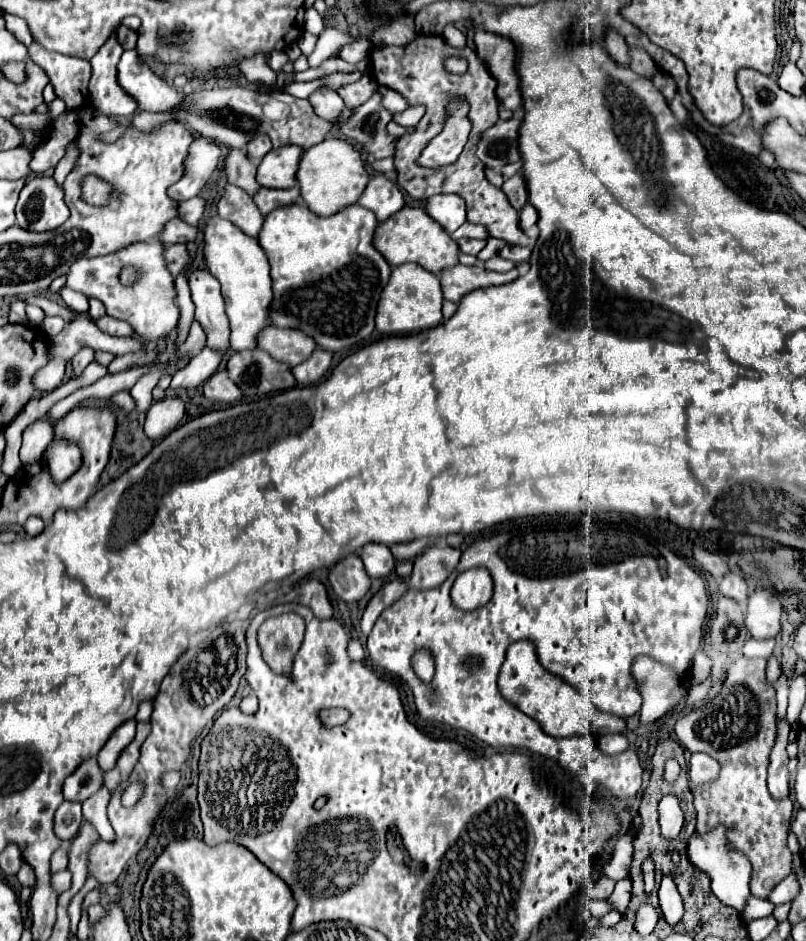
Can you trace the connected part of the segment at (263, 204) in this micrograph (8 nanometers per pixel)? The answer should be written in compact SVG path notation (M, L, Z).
M293 187L293 189L261 189L253 199L255 199L259 211L263 215L269 215L277 207L299 203L299 197L301 197L299 187Z

